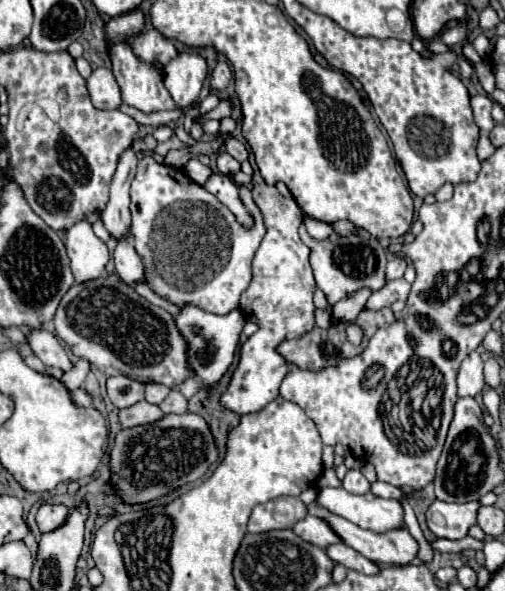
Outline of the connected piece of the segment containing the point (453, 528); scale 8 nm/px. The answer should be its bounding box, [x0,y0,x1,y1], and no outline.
[427,501,479,539]

